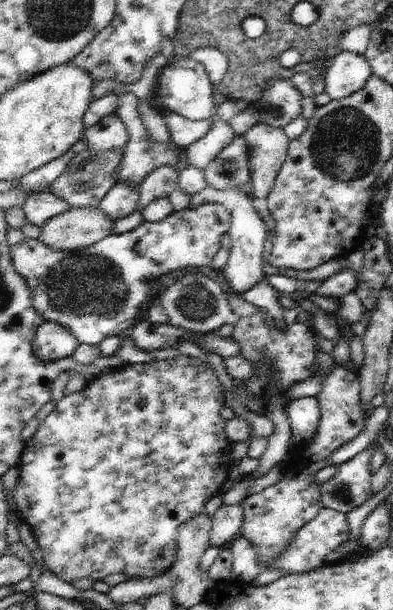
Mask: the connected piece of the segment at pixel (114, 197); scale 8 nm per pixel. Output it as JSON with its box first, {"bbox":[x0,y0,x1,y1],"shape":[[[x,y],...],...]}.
{"bbox":[99,181,142,222],"shape":[[[119,181],[108,196],[104,198],[99,206],[114,220],[120,222],[124,218],[128,218],[130,214],[134,214],[139,209],[140,199],[142,196],[142,186],[134,188],[126,182]]]}

